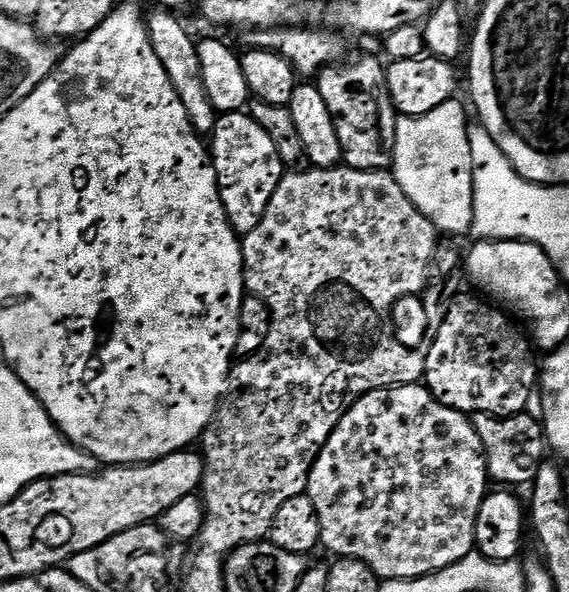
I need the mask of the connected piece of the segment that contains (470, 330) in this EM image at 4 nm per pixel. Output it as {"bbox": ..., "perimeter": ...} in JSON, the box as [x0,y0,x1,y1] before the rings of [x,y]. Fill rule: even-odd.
{"bbox":[424,294,539,417],"perimeter":[[[458,294],[449,306],[443,325],[439,325],[439,329],[432,336],[424,352],[424,386],[428,387],[429,392],[443,405],[456,411],[498,417],[522,414],[531,391],[539,383],[539,359],[533,356],[534,344],[527,338],[526,332],[500,306],[476,294],[473,295]]]}

